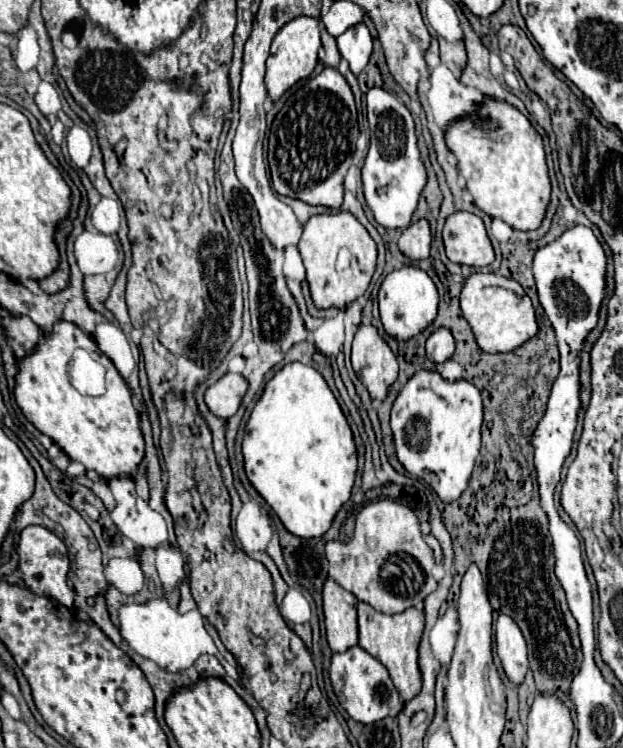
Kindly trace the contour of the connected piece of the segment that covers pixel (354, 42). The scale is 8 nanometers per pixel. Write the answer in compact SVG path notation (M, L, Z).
M357 24L349 28L345 34L337 38L337 46L341 52L341 58L349 62L349 68L355 76L367 66L371 56L371 34L365 24Z

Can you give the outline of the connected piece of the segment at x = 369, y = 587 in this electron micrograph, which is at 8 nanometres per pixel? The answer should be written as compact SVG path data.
M395 500L369 502L357 514L353 538L345 544L331 540L325 544L329 576L383 614L397 614L411 606L423 610L423 600L437 588L433 578L433 552L423 542L419 520L411 508Z

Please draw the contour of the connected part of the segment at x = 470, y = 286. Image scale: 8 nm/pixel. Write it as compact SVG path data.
M473 272L463 284L459 300L463 318L469 322L475 340L483 352L511 352L537 334L537 320L531 300L521 284L513 278L503 278L493 272Z

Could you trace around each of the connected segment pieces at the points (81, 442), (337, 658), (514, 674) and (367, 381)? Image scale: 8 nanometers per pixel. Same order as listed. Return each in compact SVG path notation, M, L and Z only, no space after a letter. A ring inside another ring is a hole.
M65 320L53 324L53 330L43 336L35 350L17 360L13 392L17 406L39 432L53 438L53 442L65 450L71 460L81 462L87 470L95 470L101 478L109 480L119 474L133 476L135 468L143 460L145 444L139 428L139 414L131 402L129 388L113 362L97 348L83 328ZM77 348L85 348L105 366L105 394L81 394L67 380L65 366Z
M353 646L353 648L349 648L347 652L341 652L341 654L339 652L333 654L329 678L331 678L331 686L333 686L341 706L347 710L347 714L353 720L357 720L361 724L377 722L377 720L385 718L393 708L399 710L403 706L399 692L393 686L387 668L359 646Z
M501 614L495 624L495 642L497 642L497 656L501 660L505 676L519 686L525 680L525 674L529 670L527 664L527 644L519 630L519 626L513 622L513 618Z
M371 324L359 326L353 340L351 364L371 398L385 400L389 388L397 380L397 358Z

